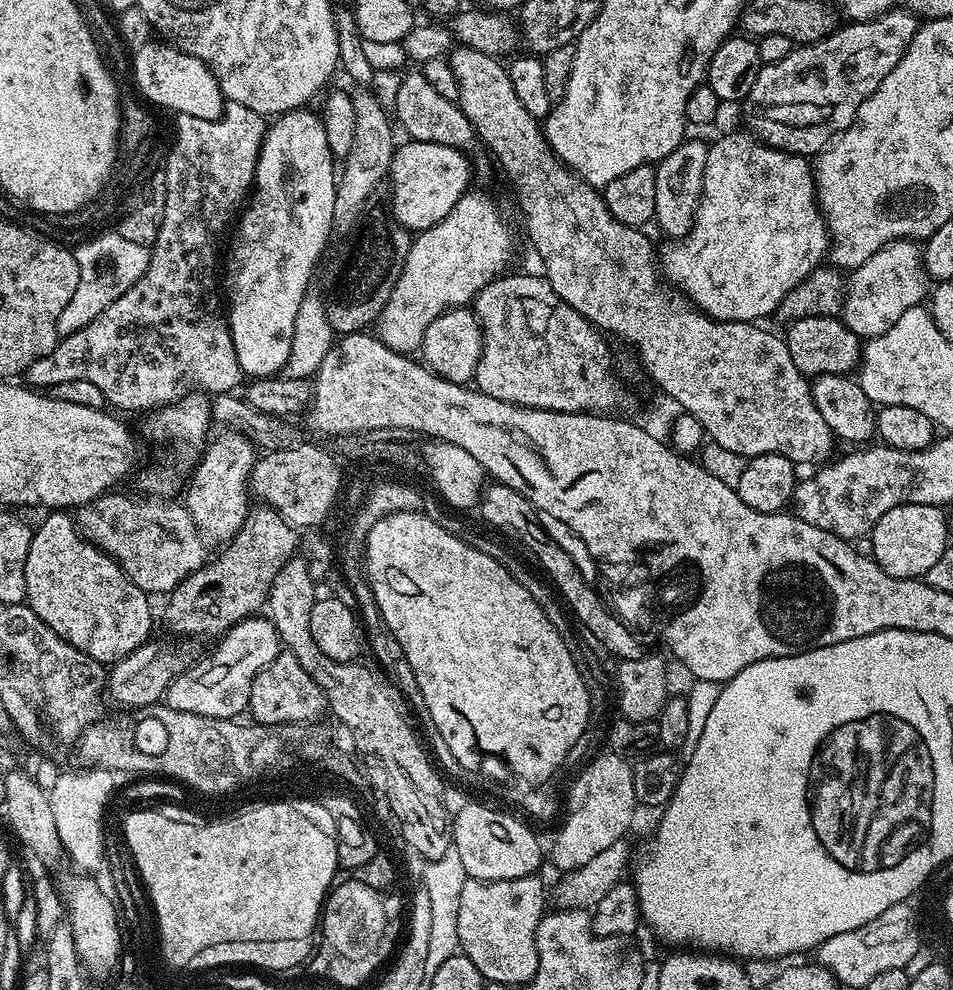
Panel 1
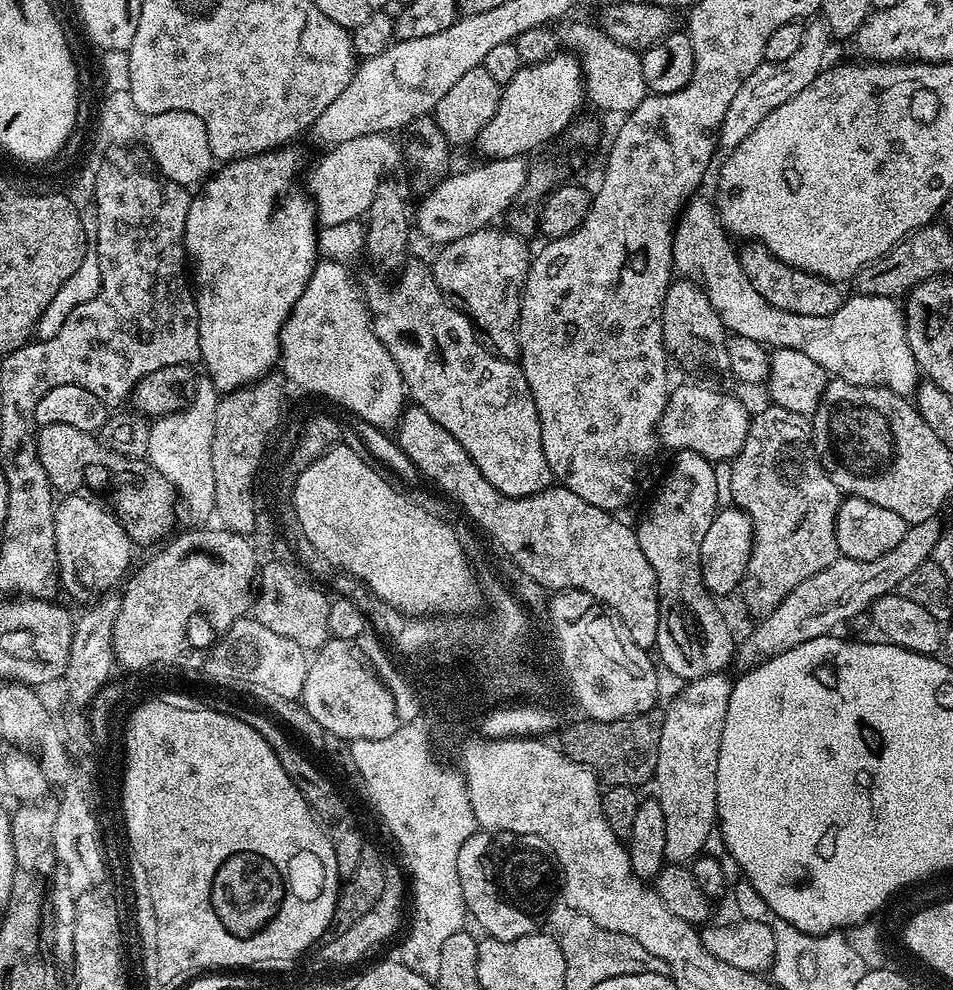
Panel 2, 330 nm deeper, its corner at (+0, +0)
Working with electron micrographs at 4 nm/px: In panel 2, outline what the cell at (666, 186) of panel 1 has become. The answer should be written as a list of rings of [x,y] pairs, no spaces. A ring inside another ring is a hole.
[[[676,278],[668,285],[668,293],[664,299],[664,347],[669,357],[676,360],[684,368],[700,368],[703,364],[716,364],[726,356],[726,329],[720,321],[710,298],[704,293],[703,284],[692,278]]]

